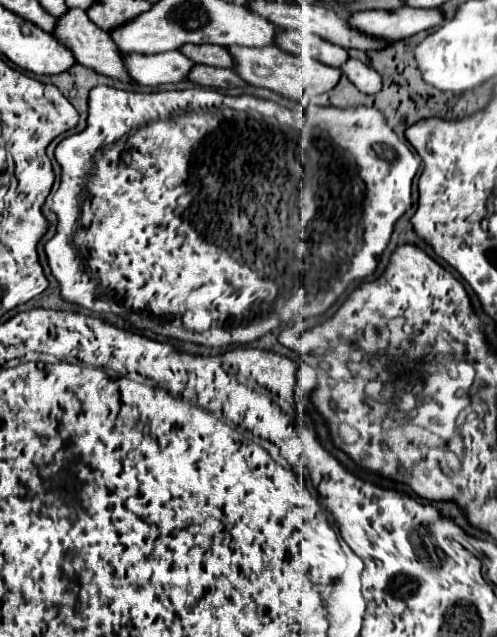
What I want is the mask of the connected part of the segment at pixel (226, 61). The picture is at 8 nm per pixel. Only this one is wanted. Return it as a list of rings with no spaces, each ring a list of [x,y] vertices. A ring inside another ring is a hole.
[[[185,45],[185,49],[181,49],[181,53],[189,55],[199,65],[227,67],[227,69],[235,67],[235,61],[233,61],[231,53],[225,47],[217,47],[217,45]]]

